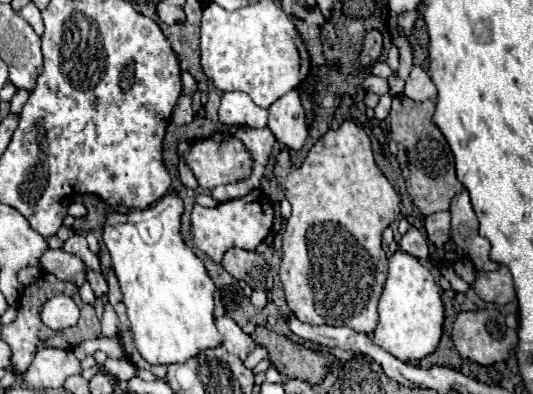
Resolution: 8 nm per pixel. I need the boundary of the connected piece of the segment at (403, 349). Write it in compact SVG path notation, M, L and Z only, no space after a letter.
M396 251L388 261L388 279L378 303L380 321L372 333L372 341L400 361L424 359L426 355L436 351L442 337L444 307L440 289L432 273L424 265L420 265L416 257L404 251Z

